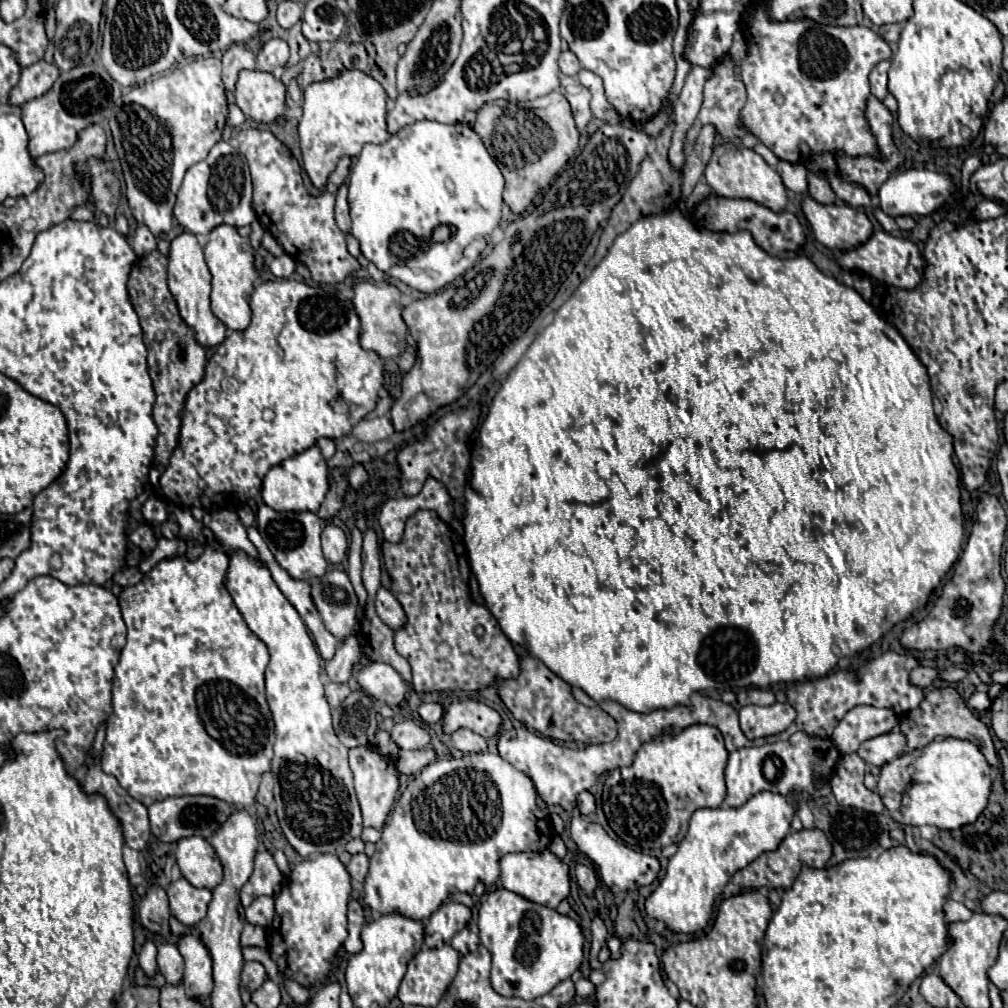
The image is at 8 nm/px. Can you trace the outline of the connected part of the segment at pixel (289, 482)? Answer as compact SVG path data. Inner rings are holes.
M312 446L312 448L296 454L294 458L284 460L284 464L280 464L268 472L268 476L264 478L264 486L262 486L262 498L270 508L280 510L280 512L288 512L288 510L318 512L328 488L330 488L328 464L320 452L320 448Z

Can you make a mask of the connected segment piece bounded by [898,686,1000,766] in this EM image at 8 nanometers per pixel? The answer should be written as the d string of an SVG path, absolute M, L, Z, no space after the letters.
M952 686L934 688L934 690L926 692L924 700L914 710L898 716L898 726L900 726L900 732L906 736L906 744L910 750L922 748L924 744L936 740L938 736L942 736L942 738L954 736L954 738L968 738L974 744L978 744L978 748L982 750L982 754L986 756L990 766L998 766L998 762L1000 762L996 748L992 744L992 736L990 736L988 726L966 706L966 700Z

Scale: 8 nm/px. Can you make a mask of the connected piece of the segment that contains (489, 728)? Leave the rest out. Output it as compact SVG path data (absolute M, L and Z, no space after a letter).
M452 702L442 716L442 730L444 734L452 734L458 728L468 728L490 738L500 730L500 714L482 702Z

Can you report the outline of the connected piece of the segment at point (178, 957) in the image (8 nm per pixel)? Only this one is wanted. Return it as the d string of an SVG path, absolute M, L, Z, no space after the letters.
M160 944L158 946L158 970L170 984L178 984L184 972L184 958L174 944Z

